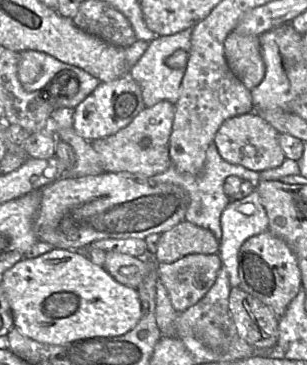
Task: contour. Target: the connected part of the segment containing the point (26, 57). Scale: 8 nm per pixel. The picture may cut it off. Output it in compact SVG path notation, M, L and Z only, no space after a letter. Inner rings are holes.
M28 50L19 53L18 78L26 91L45 91L56 77L60 77L64 89L60 97L54 100L54 109L74 109L101 83L84 70L44 52ZM70 79L74 80L74 84L76 80L76 88L68 86Z

